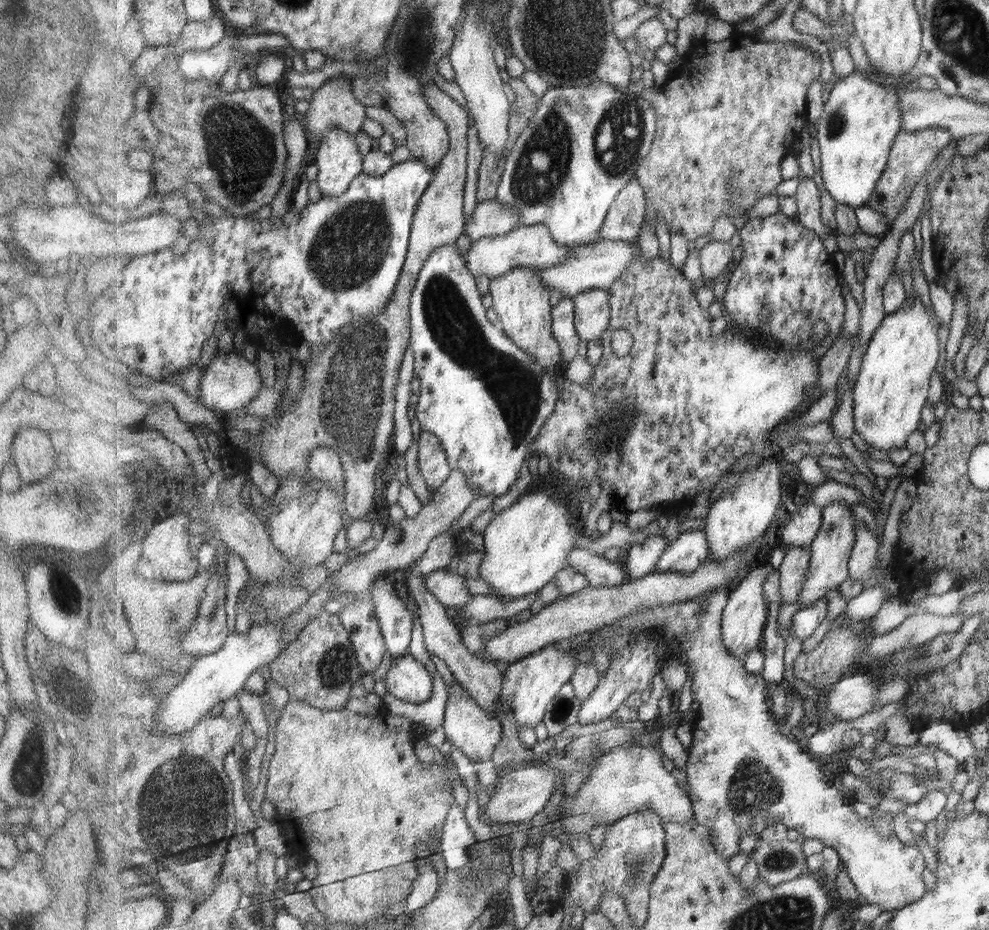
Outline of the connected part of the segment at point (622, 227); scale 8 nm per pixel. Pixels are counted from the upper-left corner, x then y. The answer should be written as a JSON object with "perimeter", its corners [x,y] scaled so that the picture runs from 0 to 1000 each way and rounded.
{"perimeter":[[[641,190],[625,209],[608,245],[608,256],[643,260],[654,235],[655,213],[652,201]]]}

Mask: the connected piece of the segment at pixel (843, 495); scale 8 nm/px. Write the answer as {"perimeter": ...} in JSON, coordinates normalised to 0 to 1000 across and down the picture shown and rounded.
{"perimeter":[[[838,516],[835,520],[829,523],[815,524],[817,530],[813,532],[813,538],[823,540],[826,544],[834,544],[851,538],[859,541],[873,541],[871,538],[871,528],[862,523]]]}

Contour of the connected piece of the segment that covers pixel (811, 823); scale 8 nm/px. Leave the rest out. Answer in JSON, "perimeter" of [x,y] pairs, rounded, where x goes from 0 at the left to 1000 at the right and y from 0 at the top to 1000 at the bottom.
{"perimeter":[[[725,631],[707,642],[693,648],[666,651],[660,655],[646,655],[645,658],[633,662],[623,671],[612,673],[597,681],[594,691],[584,696],[586,714],[601,712],[602,686],[608,684],[614,688],[615,701],[620,705],[620,689],[622,682],[638,682],[652,680],[660,682],[660,686],[670,686],[676,706],[685,705],[697,716],[697,725],[701,725],[699,747],[707,755],[705,774],[702,784],[702,797],[694,820],[694,843],[706,886],[716,889],[720,895],[720,905],[724,916],[732,923],[749,918],[749,901],[755,897],[769,897],[780,886],[792,886],[796,891],[802,891],[814,902],[828,902],[836,911],[846,915],[849,933],[858,937],[858,943],[866,949],[874,971],[889,973],[893,980],[903,981],[914,974],[929,970],[938,961],[938,951],[934,946],[934,935],[937,934],[935,920],[929,910],[923,906],[913,908],[907,899],[892,901],[883,889],[883,884],[873,881],[862,873],[861,865],[856,862],[854,853],[836,844],[836,838],[828,822],[816,808],[811,796],[804,790],[794,791],[788,787],[790,774],[782,765],[782,755],[778,751],[778,742],[770,725],[759,725],[753,720],[749,709],[737,701],[730,686],[729,668],[732,654],[737,647],[737,631]]]}

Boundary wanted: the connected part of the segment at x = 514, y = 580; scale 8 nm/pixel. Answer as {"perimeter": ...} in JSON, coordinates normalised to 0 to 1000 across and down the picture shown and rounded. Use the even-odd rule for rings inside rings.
{"perimeter":[[[545,528],[529,532],[519,544],[502,552],[493,562],[489,571],[490,599],[486,605],[486,623],[496,628],[501,641],[531,643],[543,639],[573,610],[573,599],[581,588],[583,574],[589,574],[588,562],[586,558],[575,555],[570,539]]]}

